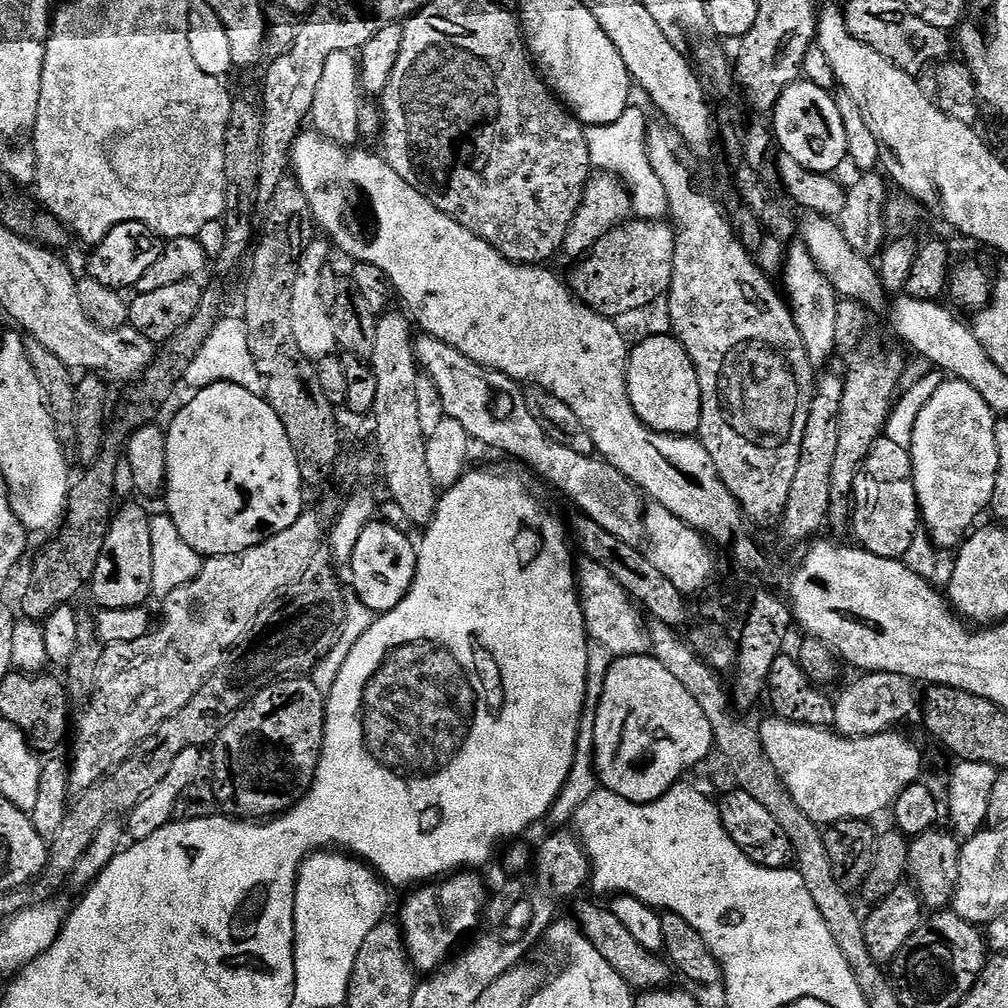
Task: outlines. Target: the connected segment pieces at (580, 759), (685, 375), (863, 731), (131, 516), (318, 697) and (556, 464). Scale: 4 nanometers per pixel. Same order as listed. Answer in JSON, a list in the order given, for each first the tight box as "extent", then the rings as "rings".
[{"extent":[546,641,613,830],"rings":[[[589,641],[586,662],[586,698],[582,706],[582,714],[578,722],[578,738],[576,739],[576,753],[574,762],[570,766],[570,774],[552,804],[546,820],[552,823],[553,829],[560,830],[569,825],[575,817],[576,810],[586,798],[590,798],[598,791],[598,777],[596,774],[596,751],[594,750],[594,722],[598,722],[598,702],[602,698],[602,690],[606,686],[606,674],[612,665],[613,656],[606,646],[600,642]]]},{"extent":[628,335,700,436],"rings":[[[675,335],[648,336],[628,353],[628,397],[642,422],[656,432],[692,436],[700,430],[700,387],[690,354]]]},{"extent":[833,672,920,738],"rings":[[[885,672],[863,673],[840,696],[835,699],[835,722],[833,729],[841,736],[850,738],[873,736],[874,733],[889,731],[898,722],[906,719],[916,708],[920,698],[915,681],[904,675]]]},{"extent":[90,504,154,610],"rings":[[[128,504],[117,511],[106,534],[106,542],[102,546],[102,554],[98,558],[98,566],[90,581],[90,592],[101,609],[122,610],[149,603],[148,596],[153,595],[152,579],[154,578],[154,542],[152,541],[152,516],[140,504]]]},{"extent":[210,674,326,822],"rings":[[[301,674],[295,678],[281,678],[271,684],[261,688],[235,716],[230,723],[220,731],[218,738],[211,745],[212,751],[212,772],[210,779],[214,790],[216,791],[216,803],[227,815],[242,820],[251,820],[253,822],[263,821],[265,818],[276,818],[288,811],[295,805],[296,801],[304,795],[312,786],[312,777],[320,761],[320,751],[324,741],[324,713],[326,711],[326,696],[318,685],[315,685],[311,678]]]},{"extent":[415,334,645,546],"rings":[[[427,334],[421,335],[415,341],[415,346],[417,365],[441,395],[445,417],[460,422],[473,441],[481,440],[529,464],[542,479],[549,480],[569,496],[583,515],[594,518],[598,526],[610,530],[614,538],[622,538],[622,542],[637,546],[645,543],[645,501],[640,489],[630,478],[626,478],[626,474],[622,474],[622,470],[599,455],[574,454],[570,446],[554,442],[546,430],[542,430],[534,414],[530,414],[524,401],[525,389],[506,374],[466,358],[466,354],[454,350],[454,346]]]}]

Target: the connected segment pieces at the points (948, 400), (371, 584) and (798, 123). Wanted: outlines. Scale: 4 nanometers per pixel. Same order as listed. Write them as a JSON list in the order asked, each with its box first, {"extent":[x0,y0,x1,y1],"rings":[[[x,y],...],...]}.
[{"extent":[910,378,998,549],"rings":[[[955,378],[945,379],[944,384],[935,391],[934,398],[931,398],[918,415],[910,449],[913,480],[923,527],[937,549],[955,549],[973,531],[977,523],[975,520],[986,512],[992,503],[998,470],[998,446],[994,442],[996,422],[997,417],[986,398],[982,398],[982,394],[974,390],[974,386]]]},{"extent":[350,520,417,614],"rings":[[[373,520],[362,530],[362,535],[358,538],[358,545],[355,546],[350,571],[352,571],[352,587],[356,594],[367,608],[375,614],[383,614],[389,612],[399,602],[404,600],[409,592],[410,586],[413,584],[413,578],[416,576],[417,570],[417,547],[411,542],[410,536],[400,530],[396,530],[394,526],[383,520]]]},{"extent":[770,78,847,174],"rings":[[[807,78],[797,80],[781,94],[770,119],[775,143],[779,147],[781,144],[782,152],[790,155],[804,168],[832,174],[847,159],[846,129],[836,105],[836,97],[831,91],[828,93],[822,85],[811,84]]]}]

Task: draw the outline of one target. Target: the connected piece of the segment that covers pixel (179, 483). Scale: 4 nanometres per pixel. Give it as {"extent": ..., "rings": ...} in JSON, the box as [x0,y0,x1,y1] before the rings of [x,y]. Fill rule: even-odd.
{"extent":[166,384,306,556],"rings":[[[211,384],[209,388],[201,388],[195,393],[196,396],[176,417],[172,420],[172,425],[167,425],[166,431],[166,474],[168,483],[166,485],[166,497],[168,496],[168,508],[166,514],[172,519],[172,527],[198,550],[201,556],[225,556],[226,554],[238,554],[242,550],[250,550],[258,546],[263,540],[269,540],[274,534],[282,534],[289,526],[294,526],[298,518],[306,510],[304,504],[304,491],[306,485],[302,474],[298,470],[298,458],[294,454],[294,446],[290,446],[290,438],[286,438],[286,430],[274,414],[272,407],[268,405],[264,396],[256,396],[250,390],[246,390],[237,384]]]}

